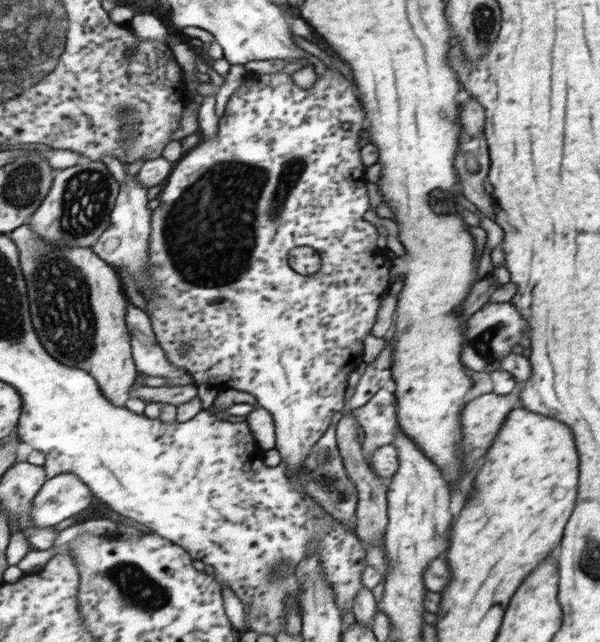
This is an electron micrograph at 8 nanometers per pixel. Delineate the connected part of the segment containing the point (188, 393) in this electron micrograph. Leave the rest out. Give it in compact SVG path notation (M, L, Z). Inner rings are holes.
M135 386L133 397L146 401L155 401L160 403L170 403L176 407L191 402L194 398L200 396L200 389L197 386L162 386L161 388L152 388L152 386Z

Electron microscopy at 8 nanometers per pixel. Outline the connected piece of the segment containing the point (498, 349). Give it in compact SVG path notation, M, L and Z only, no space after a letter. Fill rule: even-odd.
M487 302L466 322L464 341L462 341L462 364L476 372L492 373L500 370L502 358L512 351L515 344L520 344L524 333L530 332L526 324L528 322L512 302Z

